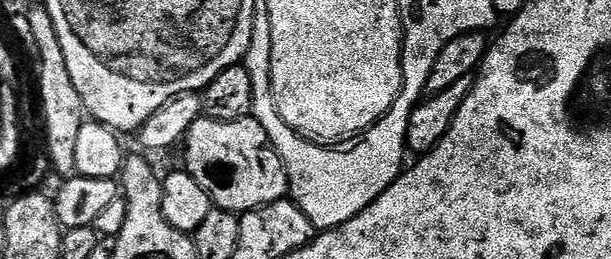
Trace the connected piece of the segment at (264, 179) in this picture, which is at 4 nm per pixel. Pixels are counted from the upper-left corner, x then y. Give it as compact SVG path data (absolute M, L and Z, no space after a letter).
M202 116L190 124L188 133L184 135L183 150L183 165L188 174L206 188L215 209L231 210L239 216L247 210L256 210L259 206L289 197L284 161L276 155L268 141L268 133L262 124L258 124L255 116L233 122L219 122Z

